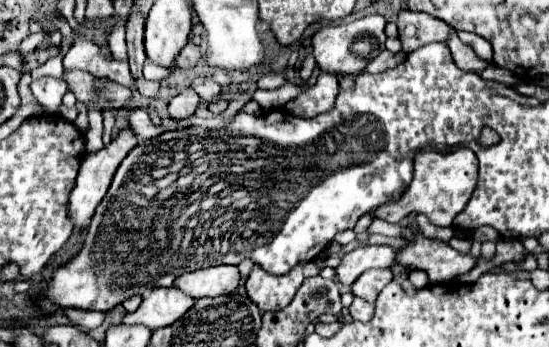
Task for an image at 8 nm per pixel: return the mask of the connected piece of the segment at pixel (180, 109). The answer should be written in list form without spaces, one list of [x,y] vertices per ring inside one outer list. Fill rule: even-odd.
[[[188,86],[184,92],[180,92],[178,96],[174,96],[170,100],[168,112],[170,112],[170,116],[174,120],[184,120],[184,118],[188,118],[188,116],[192,116],[196,112],[198,104],[200,104],[198,94],[194,94],[194,88]]]

